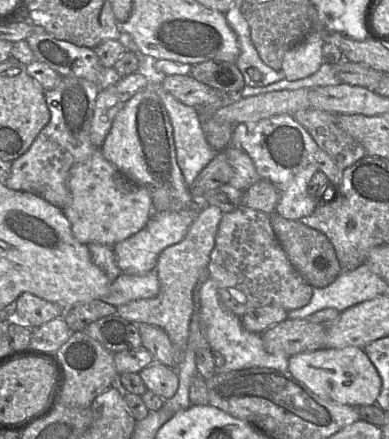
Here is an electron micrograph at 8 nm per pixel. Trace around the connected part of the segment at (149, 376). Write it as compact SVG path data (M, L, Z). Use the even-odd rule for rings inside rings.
M152 362L139 372L147 389L164 400L174 396L178 389L179 380L177 371L160 362Z

